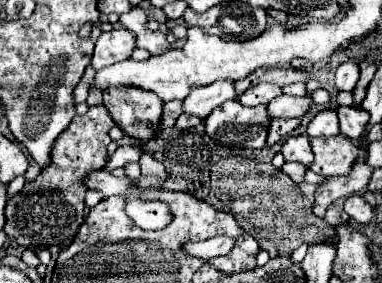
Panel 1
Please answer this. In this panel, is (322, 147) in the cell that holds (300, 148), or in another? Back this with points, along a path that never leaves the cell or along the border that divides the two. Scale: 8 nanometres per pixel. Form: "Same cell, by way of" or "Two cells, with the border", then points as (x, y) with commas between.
Two cells, with the border (310, 169), (310, 166), (314, 163), (314, 153), (312, 152), (311, 139)

